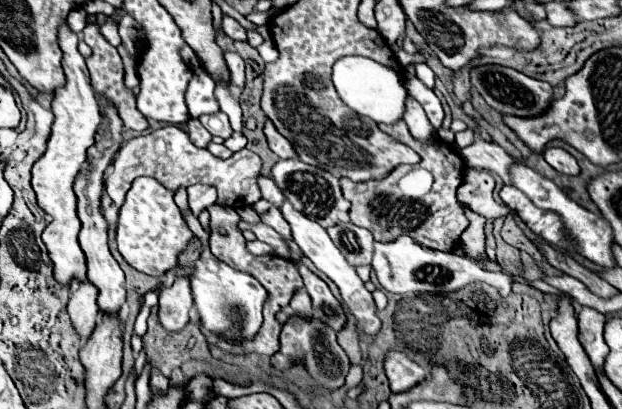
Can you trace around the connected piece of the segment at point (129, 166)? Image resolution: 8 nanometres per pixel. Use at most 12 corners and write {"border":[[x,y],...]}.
{"border":[[169,124],[125,142],[105,188],[123,204],[139,176],[171,192],[209,184],[217,204],[251,206],[259,156],[197,148]]}

